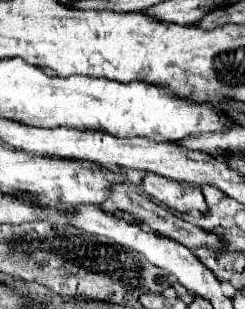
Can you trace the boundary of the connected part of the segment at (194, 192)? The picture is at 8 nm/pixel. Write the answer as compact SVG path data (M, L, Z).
M147 174L141 182L143 192L153 196L157 202L163 206L175 210L175 212L207 212L207 202L201 194L199 186L191 186L187 182L171 182L169 178L157 176L157 174Z

